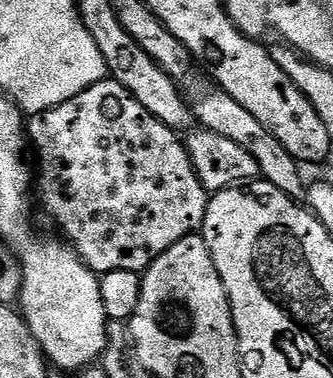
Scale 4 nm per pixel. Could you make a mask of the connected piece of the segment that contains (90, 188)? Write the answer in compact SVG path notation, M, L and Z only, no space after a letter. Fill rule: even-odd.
M106 78L102 82L82 90L82 94L78 94L50 110L35 113L27 121L26 136L31 147L32 144L36 147L36 160L40 163L40 172L38 168L39 207L41 204L45 214L64 231L63 239L76 249L80 259L84 261L84 265L91 268L93 272L103 274L114 270L130 270L143 273L166 250L170 250L170 246L174 246L182 238L199 233L203 229L210 193L202 186L202 182L190 162L185 141L171 128L158 122L158 118L154 118L154 114L146 111L142 102L133 98L117 80Z

